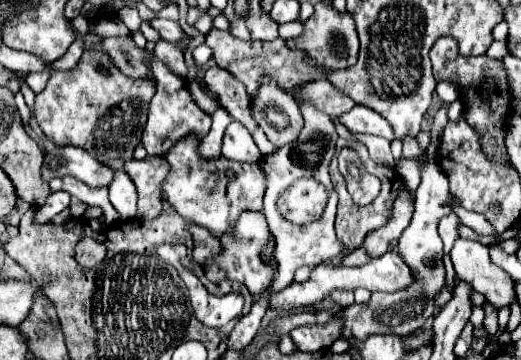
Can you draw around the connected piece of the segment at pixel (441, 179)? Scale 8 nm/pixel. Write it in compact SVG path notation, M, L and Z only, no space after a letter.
M404 136L402 140L402 158L416 158L420 162L420 186L416 190L416 210L412 216L410 226L404 230L398 242L398 252L404 256L406 264L412 266L416 274L416 282L408 286L406 290L394 292L394 294L380 294L372 296L368 304L352 304L340 310L336 316L342 320L342 338L350 340L356 338L364 342L372 334L396 334L396 336L408 336L416 334L424 328L430 316L434 316L434 296L444 286L444 272L446 272L441 260L443 257L443 243L438 235L438 220L446 214L450 214L450 190L448 190L448 178L444 172L440 172L438 164L432 164L426 160L426 150L420 148L418 140L412 136Z

